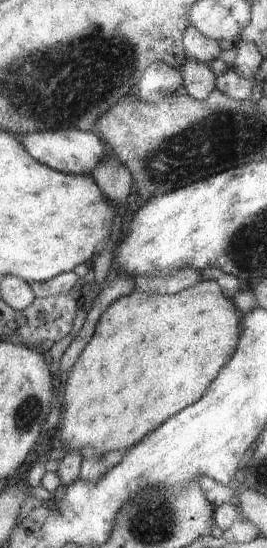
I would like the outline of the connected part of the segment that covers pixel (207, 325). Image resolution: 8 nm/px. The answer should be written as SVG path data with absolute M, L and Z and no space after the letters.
M209 280L173 296L133 291L111 304L99 321L91 344L85 348L71 378L65 383L65 418L55 442L69 445L71 451L68 454L84 454L87 448L97 448L101 454L111 450L128 453L171 416L203 400L211 382L231 362L237 350L239 314L231 300L225 286Z

